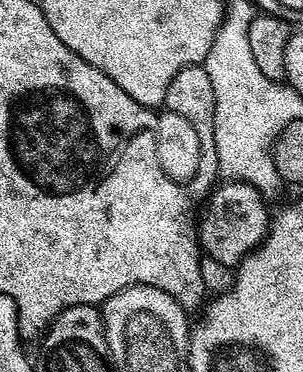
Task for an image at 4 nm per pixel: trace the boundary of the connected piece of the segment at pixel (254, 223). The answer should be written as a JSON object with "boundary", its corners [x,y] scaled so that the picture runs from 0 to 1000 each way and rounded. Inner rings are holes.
{"boundary":[[[743,484],[683,522],[686,554],[653,583],[653,645],[663,672],[719,707],[756,718],[789,715],[815,680],[848,669],[884,626],[891,562],[875,522],[825,503],[825,492]]]}

